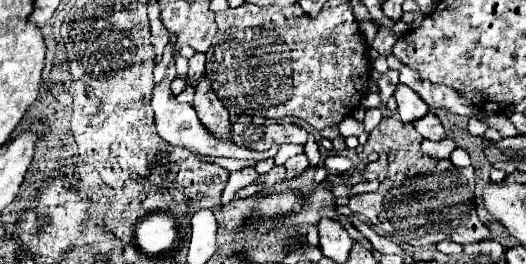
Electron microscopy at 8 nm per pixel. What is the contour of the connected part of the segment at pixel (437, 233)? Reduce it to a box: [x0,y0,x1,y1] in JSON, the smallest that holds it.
[349,117,489,245]

